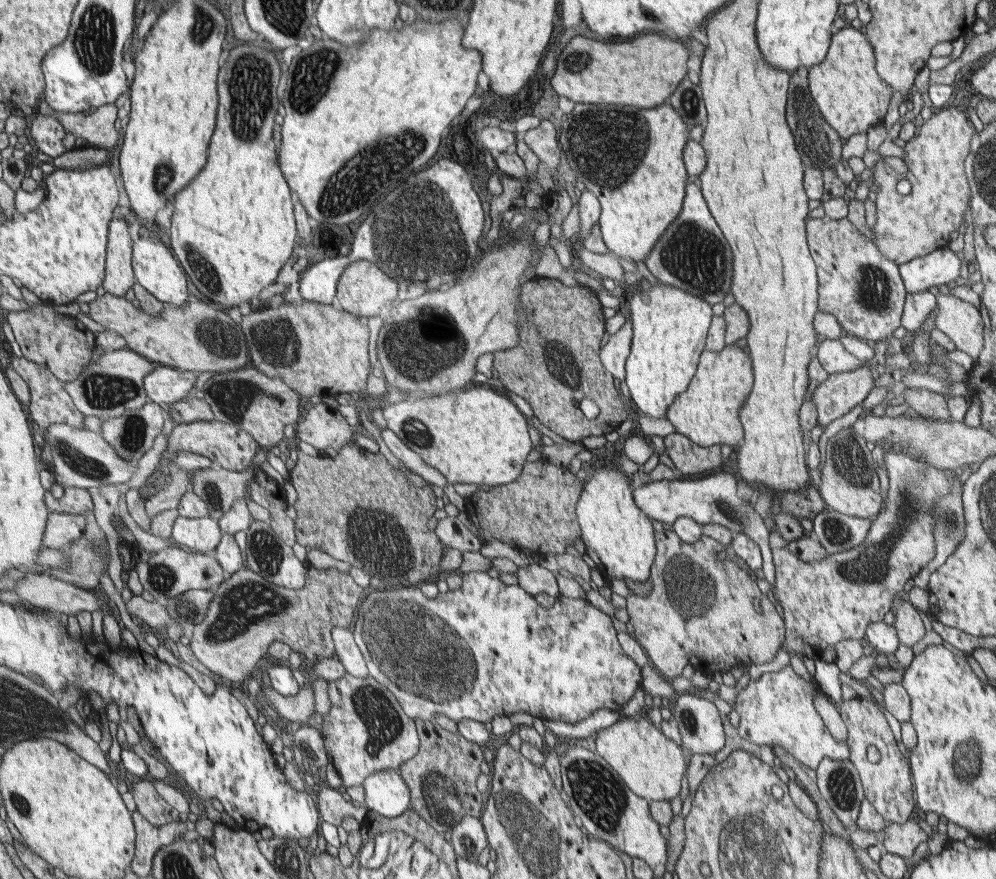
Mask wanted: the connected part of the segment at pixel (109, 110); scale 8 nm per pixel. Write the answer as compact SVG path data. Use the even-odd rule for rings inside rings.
M39 101L37 110L43 116L53 116L61 122L64 130L75 138L84 138L89 146L96 146L102 149L112 149L118 140L118 132L115 124L118 109L114 103L108 106L100 106L94 113L84 115L81 112L58 112L44 101Z

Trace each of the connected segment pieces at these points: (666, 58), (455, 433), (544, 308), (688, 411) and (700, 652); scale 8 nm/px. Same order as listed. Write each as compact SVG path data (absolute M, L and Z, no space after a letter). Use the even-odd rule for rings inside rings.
M648 34L640 38L630 39L630 42L622 44L602 44L596 40L588 40L582 36L572 38L572 44L568 44L558 58L558 68L552 78L552 88L574 102L582 104L628 104L628 106L640 106L640 108L656 108L660 104L668 102L668 98L678 88L678 85L688 74L688 62L690 54L686 46L678 40L668 40L658 34Z
M484 386L440 398L414 398L414 395L408 398L393 405L382 404L382 414L388 429L419 454L428 466L436 468L449 483L487 485L494 488L508 485L520 478L522 466L532 452L532 440L528 432L528 420L520 414L520 410L506 394Z
M536 277L522 285L521 303L525 314L521 316L518 333L520 343L512 349L494 352L494 369L498 371L502 385L526 400L532 406L534 416L544 426L568 441L581 441L586 436L612 434L622 422L628 422L628 406L622 405L613 377L604 370L600 362L599 353L606 319L597 294L581 285L568 287L557 278ZM584 398L591 399L600 408L600 414L595 420L584 414L584 406L580 406Z
M733 343L718 352L704 351L695 378L687 392L680 392L668 407L666 419L673 424L676 433L686 435L700 446L728 444L733 447L745 437L739 412L754 383L752 359L740 346Z
M672 530L657 533L659 553L651 568L652 590L648 596L630 593L627 599L629 621L634 627L634 638L646 651L650 664L665 678L680 676L686 664L706 666L708 670L727 671L734 666L766 664L776 658L784 642L784 622L774 604L758 590L756 582L742 567L726 557L720 561L720 551L725 545L704 534L696 542L684 542Z

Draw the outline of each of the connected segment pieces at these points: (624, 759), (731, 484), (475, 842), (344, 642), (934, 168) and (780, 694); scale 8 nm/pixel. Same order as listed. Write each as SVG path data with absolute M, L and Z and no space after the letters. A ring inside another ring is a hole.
M624 715L614 725L601 729L593 741L594 747L592 749L598 752L616 770L628 788L632 789L637 795L648 801L670 801L673 798L686 795L684 778L688 778L688 758L684 757L684 746L664 736L660 726L654 726L644 716L630 718Z
M718 472L716 476L708 476L702 480L692 480L692 482L680 482L678 479L662 480L660 482L650 482L635 490L635 501L649 517L674 524L678 517L688 517L694 519L698 524L721 524L738 534L741 532L755 540L761 548L763 556L762 572L765 579L773 589L775 582L775 564L773 563L773 552L770 549L771 529L766 526L764 519L750 504L736 493L737 481L732 474Z
M464 816L460 824L451 832L454 852L458 857L468 861L477 861L480 852L489 846L484 828L478 818Z
M337 627L332 629L331 637L335 644L335 655L345 666L346 672L355 677L368 677L369 668L355 641L357 636L345 627Z
M946 105L935 110L930 119L925 120L920 129L920 134L908 141L903 147L903 158L908 170L899 174L888 163L879 160L871 172L874 183L878 186L876 208L877 221L874 229L874 244L881 249L892 262L897 265L910 262L910 260L930 254L933 250L947 247L951 235L961 227L964 214L970 209L972 191L965 171L965 160L970 152L972 137L976 135L975 127L968 118L966 110L962 107ZM900 180L909 180L912 185L911 193L902 195L896 186Z
M792 665L778 672L763 673L756 680L750 680L735 698L738 732L751 743L784 747L802 764L816 770L823 759L849 760L851 748L847 741L838 742L830 733L814 706L814 693L823 691L817 683L804 681L792 669Z

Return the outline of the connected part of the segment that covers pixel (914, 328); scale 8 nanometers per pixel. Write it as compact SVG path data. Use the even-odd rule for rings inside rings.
M929 290L907 293L904 303L901 325L908 331L918 333L924 320L937 309L937 297Z

